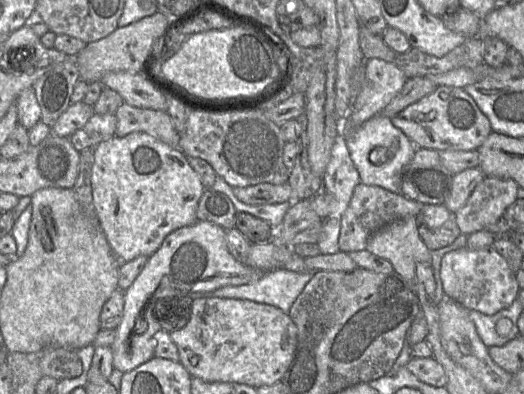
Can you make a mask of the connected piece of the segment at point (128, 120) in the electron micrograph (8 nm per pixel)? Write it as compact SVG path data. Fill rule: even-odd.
M123 102L115 113L115 136L124 137L132 132L148 133L174 149L178 148L180 134L165 111L133 107Z

